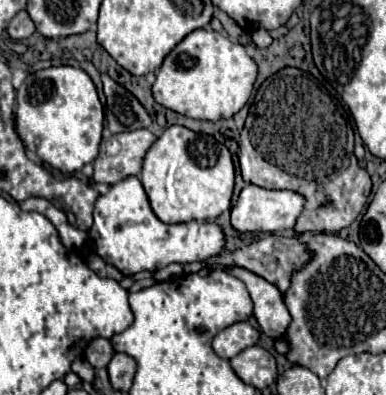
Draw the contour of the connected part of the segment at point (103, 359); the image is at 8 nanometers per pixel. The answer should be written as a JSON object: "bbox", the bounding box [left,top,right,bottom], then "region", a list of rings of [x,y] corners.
{"bbox":[85,339,113,369],"region":[[[93,339],[93,343],[89,343],[89,347],[85,351],[85,357],[95,369],[107,367],[113,357],[113,347],[107,339]]]}

